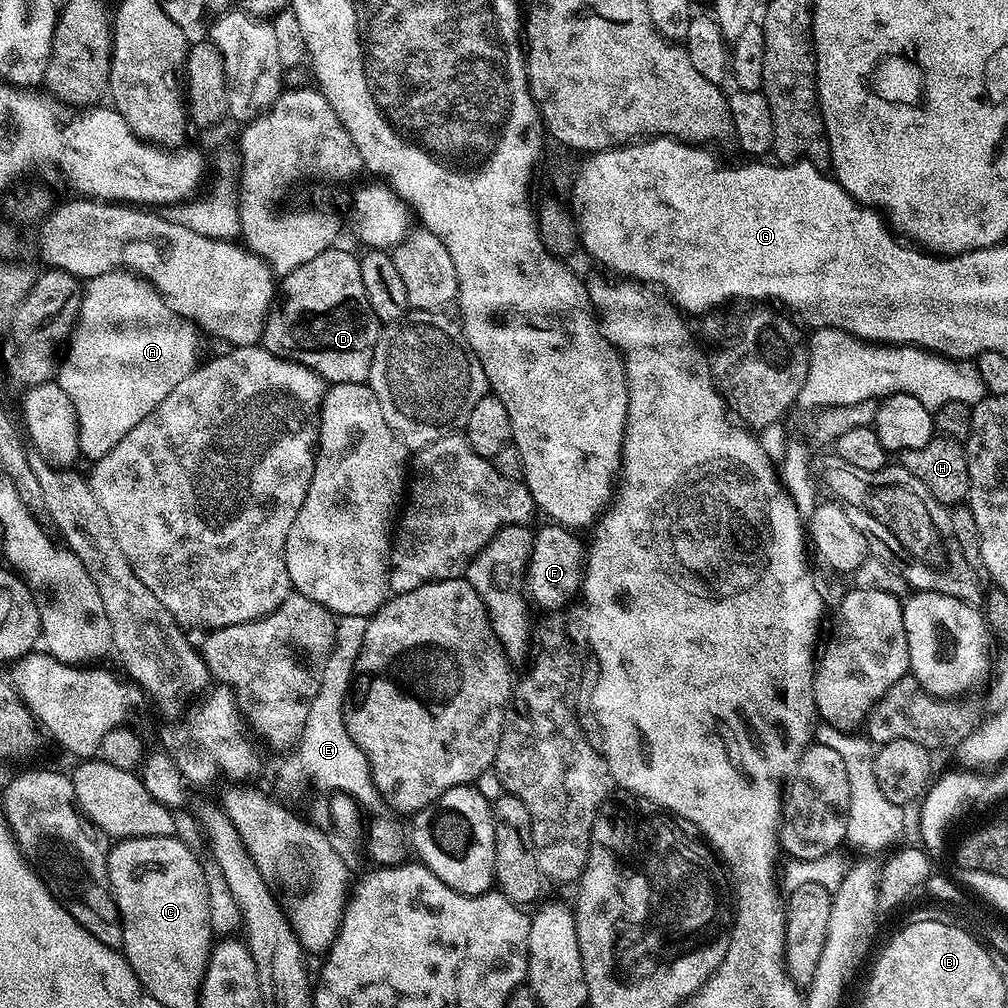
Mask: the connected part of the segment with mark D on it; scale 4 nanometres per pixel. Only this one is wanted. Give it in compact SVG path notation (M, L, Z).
M340 247L327 248L283 277L285 300L264 323L262 346L278 358L295 360L316 372L329 385L362 384L370 374L382 325L370 310L357 253Z

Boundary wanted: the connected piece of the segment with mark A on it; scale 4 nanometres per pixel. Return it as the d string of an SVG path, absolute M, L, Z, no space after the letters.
M123 270L93 276L83 285L84 301L80 307L80 319L66 345L66 355L58 369L58 382L62 390L74 402L78 422L78 442L81 457L88 462L101 460L142 418L146 418L198 367L196 346L198 329L186 318L182 318L156 292L146 280Z

